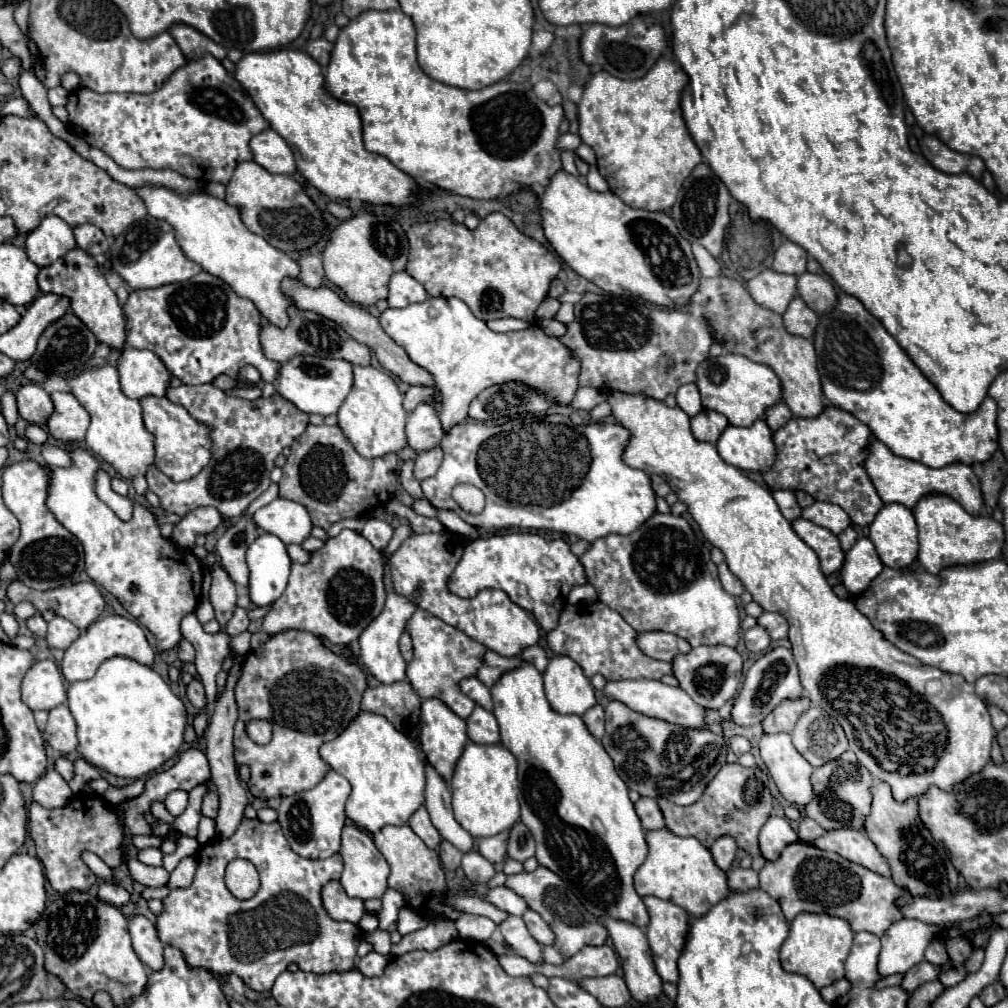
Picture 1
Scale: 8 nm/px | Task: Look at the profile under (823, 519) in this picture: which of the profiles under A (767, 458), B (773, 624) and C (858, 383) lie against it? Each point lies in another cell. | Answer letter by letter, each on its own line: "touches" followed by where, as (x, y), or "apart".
A: apart
B: apart
C: apart

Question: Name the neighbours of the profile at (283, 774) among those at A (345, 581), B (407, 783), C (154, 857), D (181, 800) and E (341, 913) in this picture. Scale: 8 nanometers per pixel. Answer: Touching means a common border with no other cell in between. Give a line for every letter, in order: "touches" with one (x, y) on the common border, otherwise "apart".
A: touches (297, 629)
B: touches (332, 739)
C: apart
D: apart
E: apart

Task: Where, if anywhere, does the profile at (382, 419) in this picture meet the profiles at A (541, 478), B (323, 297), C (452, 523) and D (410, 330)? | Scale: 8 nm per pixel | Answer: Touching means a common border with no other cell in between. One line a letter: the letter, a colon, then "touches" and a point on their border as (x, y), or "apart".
A: apart
B: touches (388, 371)
C: apart
D: apart

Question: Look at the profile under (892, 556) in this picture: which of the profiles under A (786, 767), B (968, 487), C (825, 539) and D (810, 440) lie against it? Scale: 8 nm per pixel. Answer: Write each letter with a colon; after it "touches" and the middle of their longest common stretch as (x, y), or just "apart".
A: apart
B: touches (899, 503)
C: apart
D: touches (876, 514)

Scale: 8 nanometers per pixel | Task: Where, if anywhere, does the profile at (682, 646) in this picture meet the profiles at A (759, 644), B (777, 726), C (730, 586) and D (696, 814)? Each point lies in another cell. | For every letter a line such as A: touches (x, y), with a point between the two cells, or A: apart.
A: apart
B: apart
C: apart
D: apart

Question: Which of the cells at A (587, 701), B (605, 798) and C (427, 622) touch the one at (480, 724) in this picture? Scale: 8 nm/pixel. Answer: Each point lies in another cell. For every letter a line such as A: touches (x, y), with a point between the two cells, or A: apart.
A: apart
B: touches (498, 725)
C: touches (470, 713)

